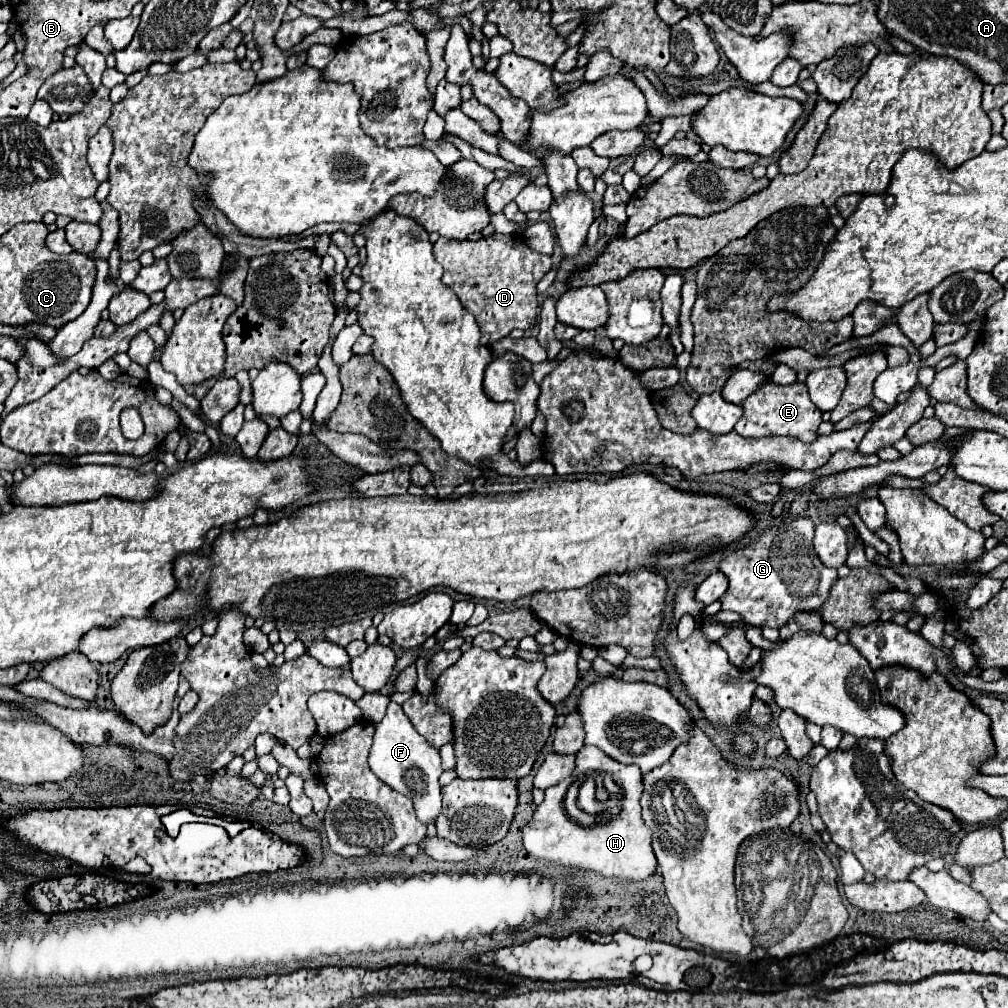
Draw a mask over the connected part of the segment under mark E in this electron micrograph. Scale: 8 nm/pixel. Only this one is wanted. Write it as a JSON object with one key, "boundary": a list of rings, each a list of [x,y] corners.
{"boundary":[[[765,383],[753,397],[745,399],[741,404],[743,416],[735,427],[739,435],[759,439],[759,437],[793,437],[803,443],[813,443],[817,435],[817,427],[821,423],[821,411],[809,401],[809,393],[803,383],[799,385],[775,385],[775,383]]]}

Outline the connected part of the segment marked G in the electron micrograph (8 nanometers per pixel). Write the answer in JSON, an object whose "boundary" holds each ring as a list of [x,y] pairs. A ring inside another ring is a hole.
{"boundary":[[[785,517],[781,525],[767,527],[743,549],[727,553],[719,563],[719,571],[729,579],[729,589],[721,597],[723,609],[741,613],[747,625],[773,629],[781,629],[785,621],[801,609],[819,611],[837,579],[837,569],[819,561],[813,549],[813,533],[815,525],[811,517]]]}

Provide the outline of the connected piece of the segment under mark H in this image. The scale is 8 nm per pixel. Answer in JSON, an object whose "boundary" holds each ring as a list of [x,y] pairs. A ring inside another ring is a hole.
{"boundary":[[[585,745],[575,757],[575,769],[571,777],[545,789],[543,803],[535,807],[529,825],[523,827],[523,845],[537,859],[567,865],[571,869],[595,871],[605,877],[641,881],[653,875],[657,869],[657,859],[651,849],[651,833],[649,829],[645,829],[645,823],[641,819],[641,789],[641,771],[637,769],[637,765],[623,765],[619,761],[613,761],[611,757],[605,757],[601,749]],[[579,775],[593,777],[597,781],[597,797],[607,803],[605,813],[601,813],[603,821],[597,821],[591,827],[575,823],[567,815],[563,805],[563,793],[567,793],[567,787]]]}

